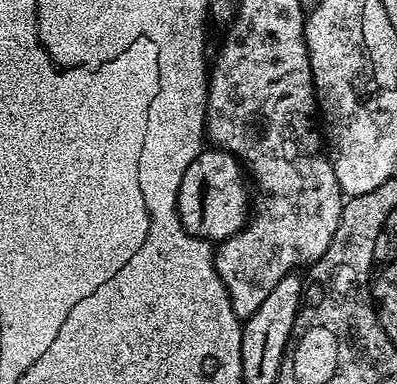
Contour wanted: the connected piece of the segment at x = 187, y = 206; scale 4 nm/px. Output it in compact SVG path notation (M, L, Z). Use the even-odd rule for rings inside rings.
M203 148L202 154L184 171L178 192L180 223L192 237L201 237L211 243L227 241L242 230L252 209L251 194L246 194L248 177L238 158L222 149Z

